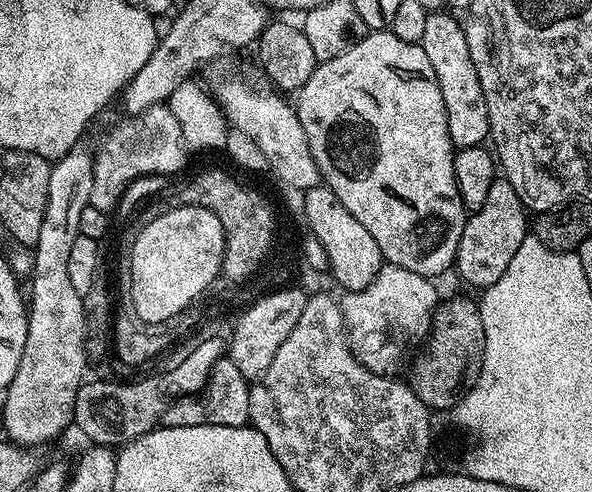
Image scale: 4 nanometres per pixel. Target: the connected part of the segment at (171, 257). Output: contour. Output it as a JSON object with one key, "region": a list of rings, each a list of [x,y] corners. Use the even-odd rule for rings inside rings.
{"region":[[[180,205],[178,209],[159,215],[132,238],[133,250],[129,253],[129,297],[131,307],[143,323],[163,323],[184,313],[194,304],[193,294],[216,273],[221,256],[221,229],[214,217],[198,205]]]}

